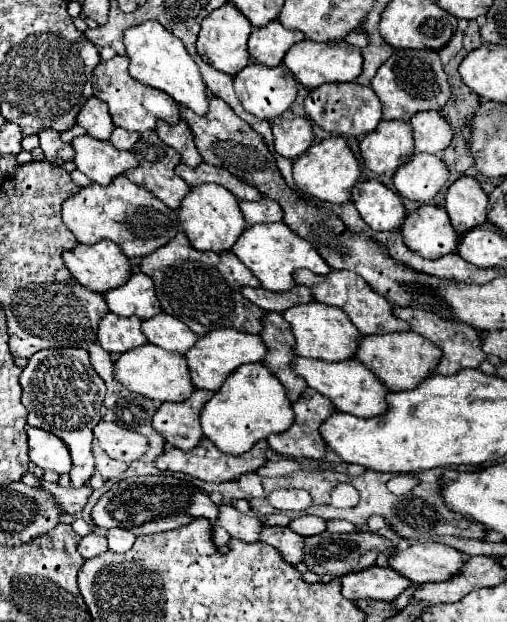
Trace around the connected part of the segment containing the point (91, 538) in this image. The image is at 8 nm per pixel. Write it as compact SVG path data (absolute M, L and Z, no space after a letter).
M91 532L91 534L87 534L87 536L79 542L77 550L79 550L79 554L81 554L83 558L95 558L95 556L99 556L99 554L103 554L103 552L109 550L109 548L107 548L107 538Z

